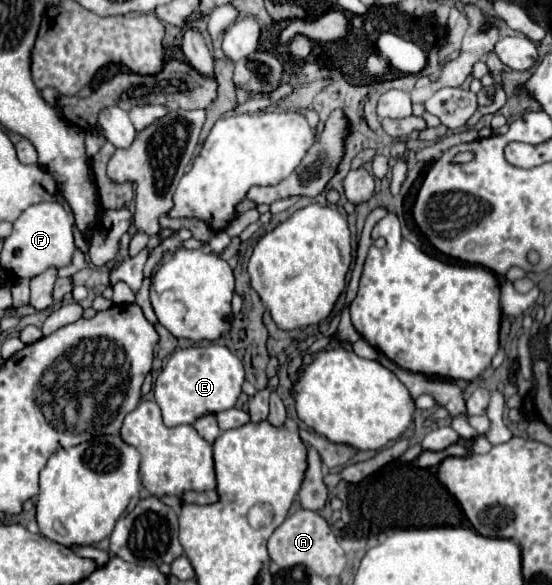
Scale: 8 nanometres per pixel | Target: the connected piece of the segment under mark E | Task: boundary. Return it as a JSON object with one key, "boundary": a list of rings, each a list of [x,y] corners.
{"boundary":[[[193,346],[175,350],[155,380],[155,400],[163,412],[165,426],[193,424],[203,414],[217,414],[225,408],[233,408],[243,386],[243,364],[225,346]]]}

